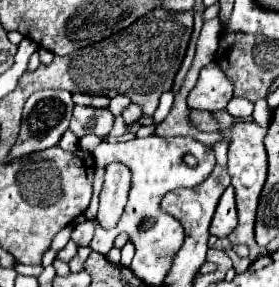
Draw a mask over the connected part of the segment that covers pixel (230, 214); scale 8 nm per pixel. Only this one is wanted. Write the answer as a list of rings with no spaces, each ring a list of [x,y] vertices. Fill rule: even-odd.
[[[229,187],[215,209],[213,221],[211,221],[211,235],[215,237],[227,237],[237,225],[237,211],[235,211],[235,193],[233,187]]]

